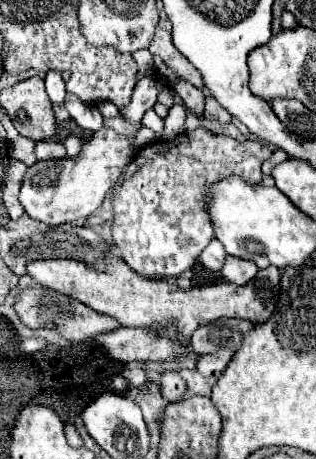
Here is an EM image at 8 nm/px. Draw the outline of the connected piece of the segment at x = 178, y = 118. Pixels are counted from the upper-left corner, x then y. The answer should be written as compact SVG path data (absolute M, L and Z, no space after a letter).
M173 105L169 109L169 115L165 119L165 129L161 133L161 139L175 139L179 133L185 131L185 107L183 105Z

